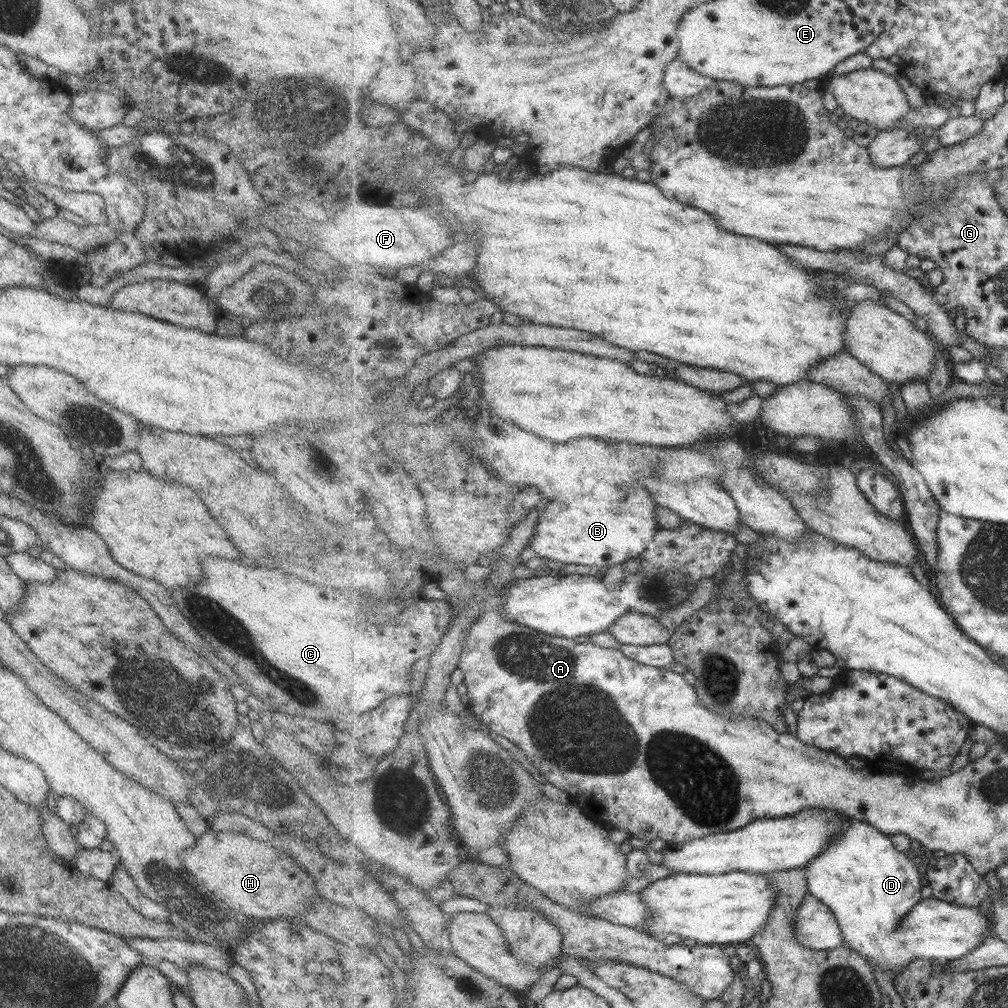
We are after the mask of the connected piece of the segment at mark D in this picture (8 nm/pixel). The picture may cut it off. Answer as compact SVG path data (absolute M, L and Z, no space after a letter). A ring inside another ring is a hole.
M845 815L843 834L835 836L831 844L807 864L806 877L809 894L823 901L837 915L848 948L858 953L865 961L872 962L885 974L893 975L893 986L897 988L898 976L909 967L913 959L908 949L897 939L895 932L901 920L923 901L921 887L926 883L923 882L925 878L921 877L921 872L916 869L909 856L897 850L895 844L891 842L891 837L877 830L877 827Z

